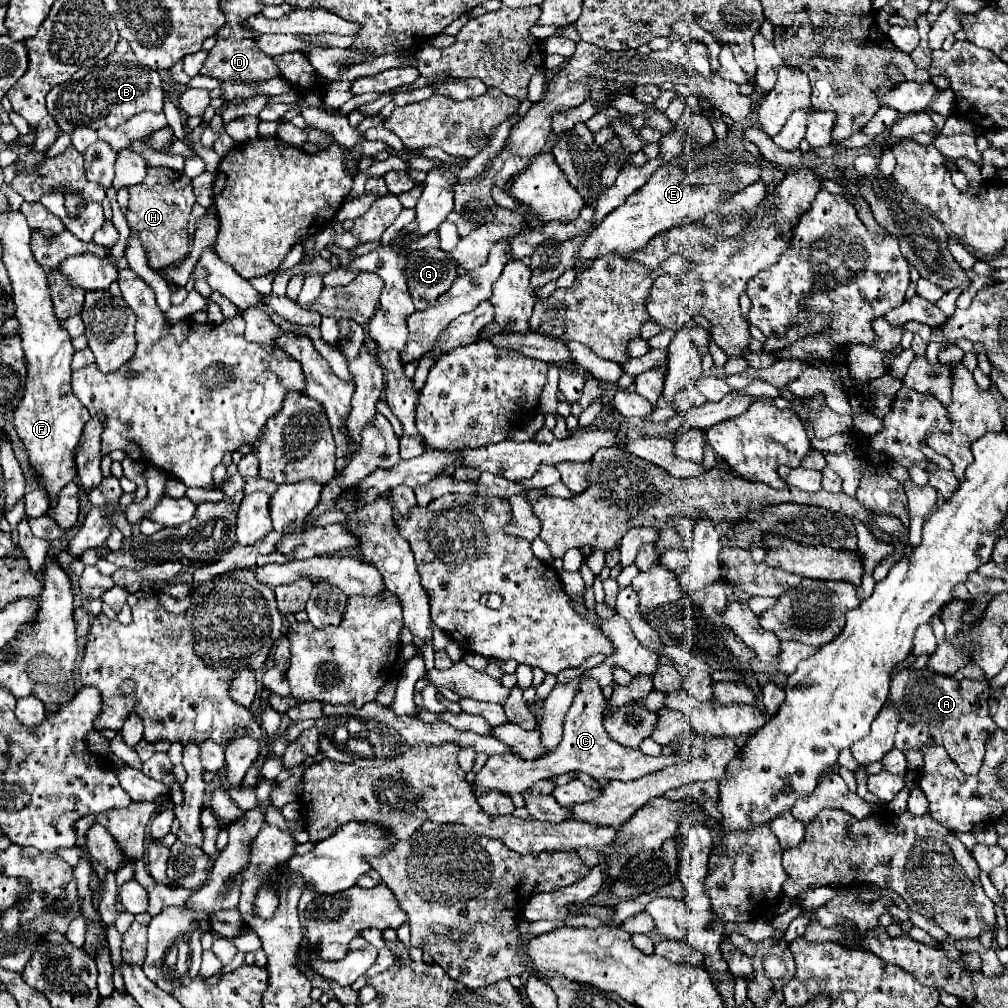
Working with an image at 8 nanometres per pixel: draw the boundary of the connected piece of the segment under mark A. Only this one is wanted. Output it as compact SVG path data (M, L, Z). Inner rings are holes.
M902 669L894 681L892 689L898 689L898 697L890 697L896 701L896 707L902 715L898 723L898 733L894 739L894 747L900 751L916 749L924 745L924 735L936 743L944 745L948 755L964 773L978 773L982 759L984 759L984 743L992 729L998 725L992 721L990 705L988 705L988 683L986 681L970 681L964 679L962 683L944 677L938 673L930 673L926 669L910 671Z

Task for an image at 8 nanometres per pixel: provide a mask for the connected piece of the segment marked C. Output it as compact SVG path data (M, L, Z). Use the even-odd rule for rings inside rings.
M590 677L580 679L580 687L576 689L574 701L564 717L564 737L562 737L560 745L550 755L544 755L536 761L524 761L520 757L516 759L510 755L504 755L504 757L494 755L480 769L480 773L474 779L474 785L482 791L498 789L506 795L514 795L514 793L526 791L540 779L548 779L552 775L562 775L562 773L570 773L570 771L582 771L582 773L592 775L594 779L632 781L632 779L644 777L648 773L654 773L666 765L682 761L680 755L678 757L676 755L650 757L638 749L628 749L628 747L612 741L612 737L608 737L608 733L602 725L602 713L606 707L608 707L608 699L604 699L598 681L590 679Z

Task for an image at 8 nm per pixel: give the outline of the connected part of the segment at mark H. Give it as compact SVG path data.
M148 167L144 181L128 189L130 189L130 203L124 217L130 225L130 239L138 237L144 245L148 265L152 269L162 269L182 261L190 251L186 225L192 205L196 201L190 177L168 167Z

